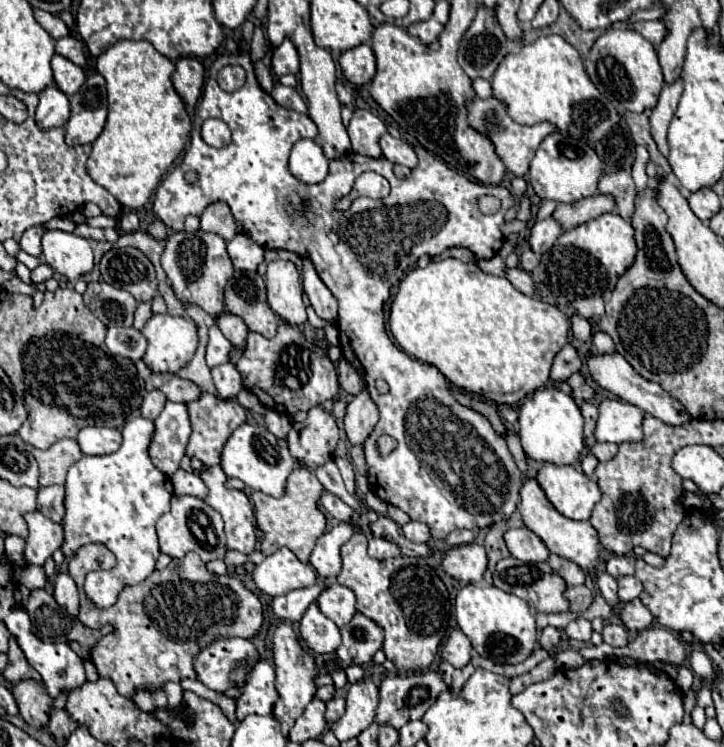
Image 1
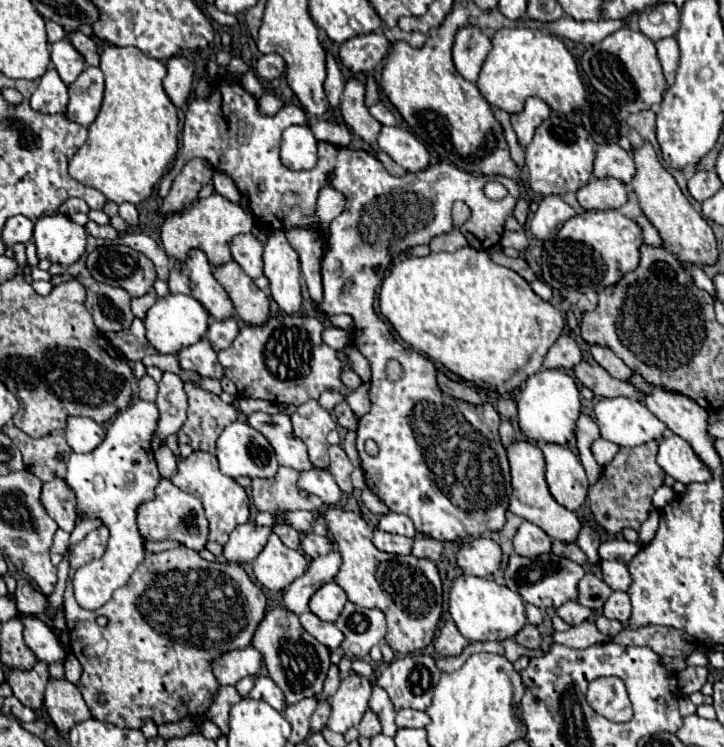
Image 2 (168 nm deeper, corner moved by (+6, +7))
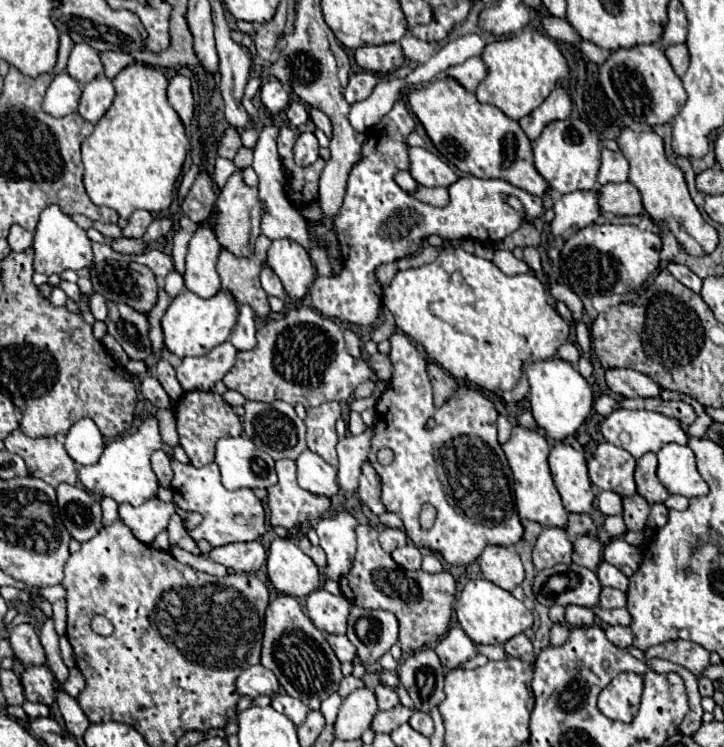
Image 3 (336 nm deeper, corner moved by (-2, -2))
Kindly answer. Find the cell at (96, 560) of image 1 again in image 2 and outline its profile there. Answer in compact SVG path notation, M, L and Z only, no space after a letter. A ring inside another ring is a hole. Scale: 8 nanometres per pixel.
M102 526L98 530L92 530L82 542L70 546L70 578L64 592L64 616L68 636L72 632L70 646L74 656L82 664L82 678L78 682L78 690L82 692L82 698L88 704L92 718L100 722L110 722L118 728L140 730L146 720L152 720L156 726L160 726L184 720L194 714L206 714L220 688L218 680L212 674L212 660L216 660L216 656L222 656L224 652L250 646L250 640L260 620L264 618L264 592L250 580L240 564L206 562L190 548L180 546L158 554L144 550L144 560L138 564L128 584L118 588L112 594L112 600L108 600L108 604L104 604L100 610L84 610L74 600L72 576L84 564L100 558L106 552L106 544L108 528ZM98 616L106 616L108 624L98 626ZM100 696L104 696L104 702L98 702Z

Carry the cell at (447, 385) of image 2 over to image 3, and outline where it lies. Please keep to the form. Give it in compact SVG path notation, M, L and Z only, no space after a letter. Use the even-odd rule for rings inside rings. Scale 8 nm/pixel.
M430 363L428 365L428 375L430 375L432 385L434 385L434 401L436 401L436 405L444 405L450 399L450 395L456 395L458 381L450 373L446 373L440 365Z

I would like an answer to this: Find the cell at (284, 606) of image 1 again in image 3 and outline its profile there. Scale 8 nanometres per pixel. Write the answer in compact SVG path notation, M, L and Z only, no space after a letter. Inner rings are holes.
M336 513L334 517L324 517L316 523L320 547L328 555L324 567L326 579L340 581L340 577L344 577L352 569L356 553L356 525L358 521L350 513Z

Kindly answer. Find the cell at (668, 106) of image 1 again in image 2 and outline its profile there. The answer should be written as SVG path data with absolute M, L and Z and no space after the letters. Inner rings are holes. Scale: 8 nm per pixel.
M676 38L658 40L656 42L656 50L658 50L658 58L660 58L662 68L664 68L666 82L668 82L668 86L672 86L674 78L676 78L676 70L678 70L678 60L680 60Z

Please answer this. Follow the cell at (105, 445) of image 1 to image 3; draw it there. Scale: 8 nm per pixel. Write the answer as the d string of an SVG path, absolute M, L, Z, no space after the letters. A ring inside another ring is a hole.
M92 419L76 421L66 435L66 451L78 465L94 465L102 451L104 439Z

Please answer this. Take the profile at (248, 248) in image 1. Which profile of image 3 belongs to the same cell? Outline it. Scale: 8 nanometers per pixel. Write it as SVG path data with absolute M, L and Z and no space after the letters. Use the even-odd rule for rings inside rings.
M262 267L262 271L260 271L260 283L262 283L262 287L264 287L264 291L268 295L274 295L274 297L280 297L280 299L286 297L280 279L274 275L274 271L270 267Z

